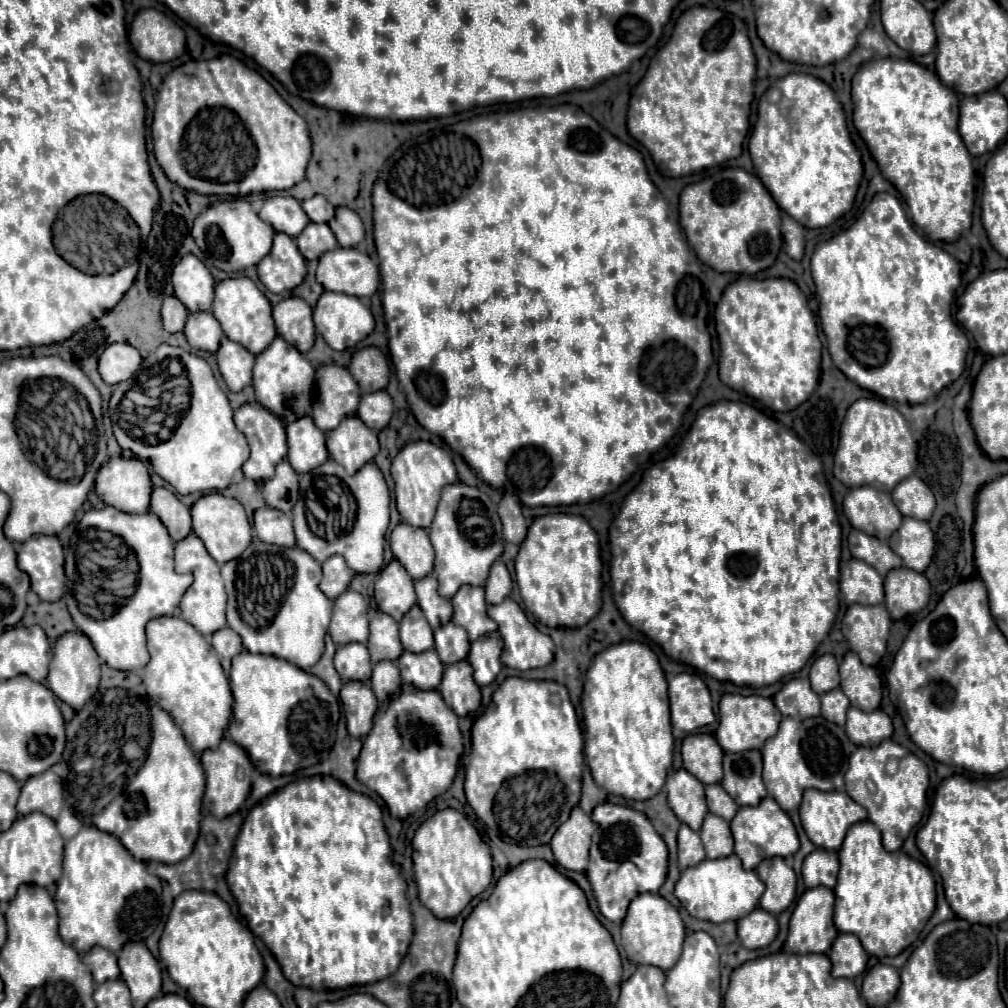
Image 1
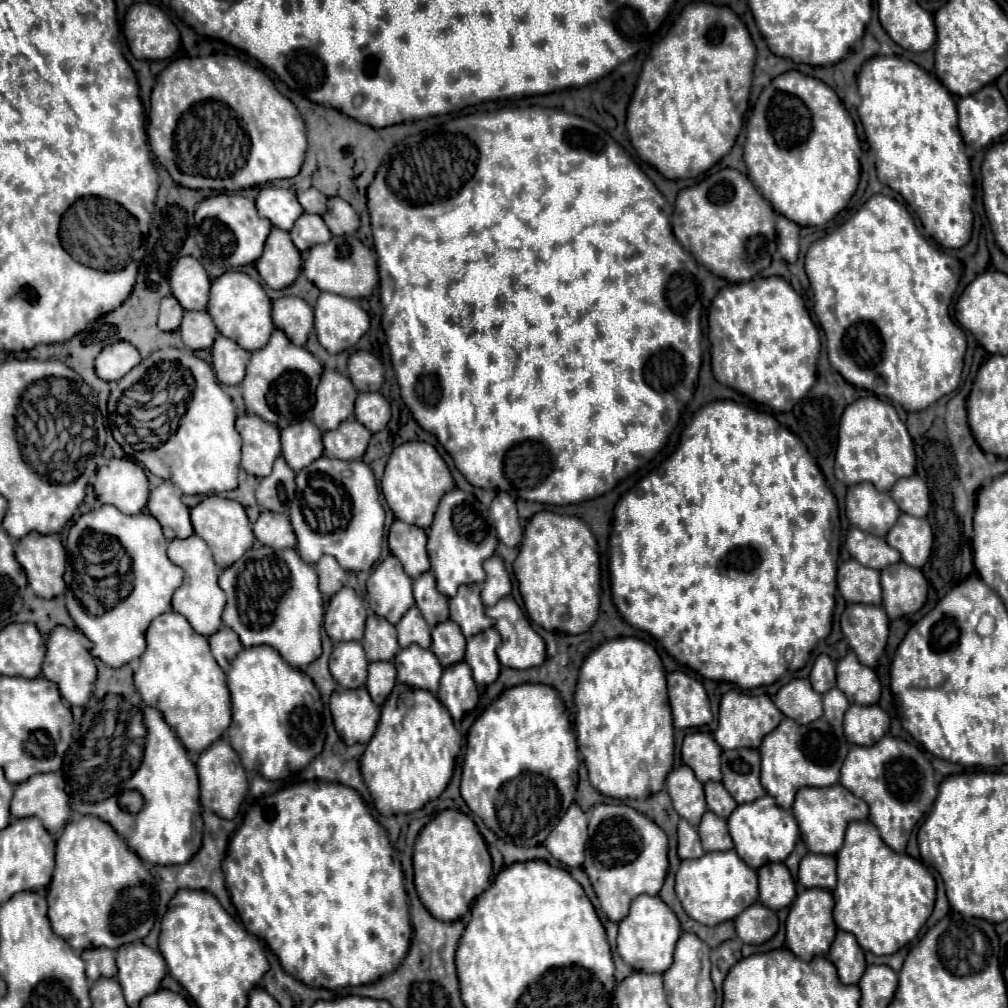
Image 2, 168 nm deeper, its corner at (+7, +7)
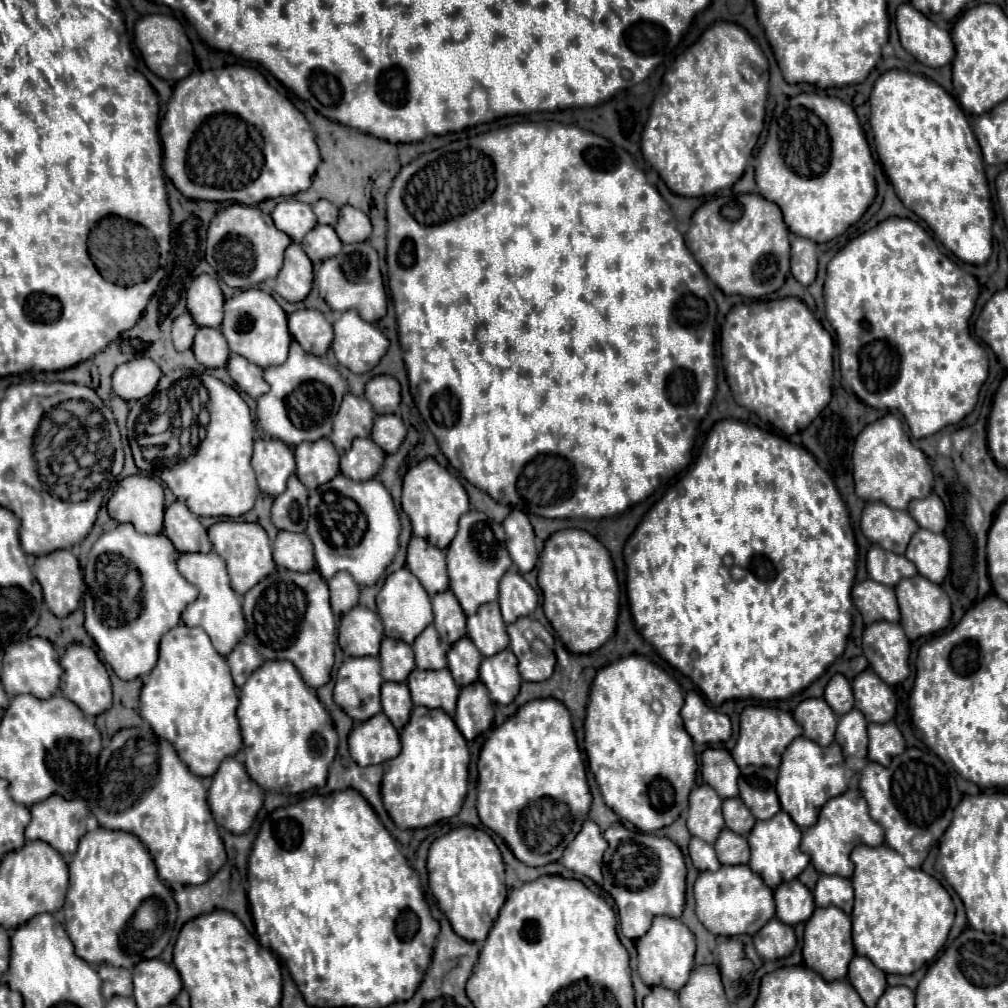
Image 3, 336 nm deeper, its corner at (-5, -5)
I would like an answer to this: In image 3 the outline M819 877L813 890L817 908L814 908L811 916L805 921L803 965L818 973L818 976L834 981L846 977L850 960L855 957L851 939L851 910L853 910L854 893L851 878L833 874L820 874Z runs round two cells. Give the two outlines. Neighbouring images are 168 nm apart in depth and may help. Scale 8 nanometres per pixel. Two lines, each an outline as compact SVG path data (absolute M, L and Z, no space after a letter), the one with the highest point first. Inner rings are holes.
M820 874L813 890L814 902L817 907L834 906L851 916L854 893L851 878L833 874Z
M817 907L814 908L813 913L805 923L804 946L802 947L803 965L828 981L844 979L850 960L855 957L851 939L851 916L844 913L842 909L838 909L838 907Z

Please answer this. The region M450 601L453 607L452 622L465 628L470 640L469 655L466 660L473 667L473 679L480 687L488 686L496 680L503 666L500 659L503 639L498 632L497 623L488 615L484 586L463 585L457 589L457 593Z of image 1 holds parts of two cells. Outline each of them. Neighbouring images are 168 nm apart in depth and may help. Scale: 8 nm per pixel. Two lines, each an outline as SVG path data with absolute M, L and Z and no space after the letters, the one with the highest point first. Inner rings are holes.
M463 585L450 601L453 607L452 622L465 628L470 642L498 631L497 623L488 615L484 586Z
M498 631L480 636L478 640L470 642L469 655L466 660L473 667L473 679L480 687L492 684L500 670L502 662L503 639Z

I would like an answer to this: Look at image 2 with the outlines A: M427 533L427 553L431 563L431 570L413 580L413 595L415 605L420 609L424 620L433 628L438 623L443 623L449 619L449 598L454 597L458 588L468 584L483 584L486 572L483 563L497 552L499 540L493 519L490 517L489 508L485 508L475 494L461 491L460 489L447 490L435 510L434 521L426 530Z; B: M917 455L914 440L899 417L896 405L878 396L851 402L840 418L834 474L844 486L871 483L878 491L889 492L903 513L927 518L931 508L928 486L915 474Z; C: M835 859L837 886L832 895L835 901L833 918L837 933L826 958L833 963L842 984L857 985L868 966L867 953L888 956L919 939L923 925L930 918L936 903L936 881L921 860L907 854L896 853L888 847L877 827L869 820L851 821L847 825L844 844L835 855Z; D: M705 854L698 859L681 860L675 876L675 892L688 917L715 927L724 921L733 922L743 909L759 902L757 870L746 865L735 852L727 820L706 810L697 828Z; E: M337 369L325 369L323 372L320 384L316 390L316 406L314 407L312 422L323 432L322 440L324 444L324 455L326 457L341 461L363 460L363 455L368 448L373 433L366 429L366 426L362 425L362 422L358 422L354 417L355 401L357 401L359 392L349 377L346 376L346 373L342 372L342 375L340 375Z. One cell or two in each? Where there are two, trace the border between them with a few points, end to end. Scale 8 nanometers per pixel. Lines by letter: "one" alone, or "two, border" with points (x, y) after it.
A: two, border (431, 570), (434, 575), (436, 588), (449, 597)
B: two, border (914, 474), (900, 478), (889, 491)
C: two, border (837, 930), (841, 929), (849, 932), (866, 953)
D: two, border (733, 848), (719, 850), (705, 852)
E: two, border (353, 417), (348, 417), (336, 428), (323, 432)

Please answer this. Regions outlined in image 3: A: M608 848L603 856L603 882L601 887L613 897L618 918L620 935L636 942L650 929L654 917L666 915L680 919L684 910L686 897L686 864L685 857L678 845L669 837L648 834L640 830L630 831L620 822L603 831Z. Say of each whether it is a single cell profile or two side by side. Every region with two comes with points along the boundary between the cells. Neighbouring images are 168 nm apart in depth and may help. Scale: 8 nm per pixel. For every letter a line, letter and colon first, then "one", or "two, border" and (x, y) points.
A: one

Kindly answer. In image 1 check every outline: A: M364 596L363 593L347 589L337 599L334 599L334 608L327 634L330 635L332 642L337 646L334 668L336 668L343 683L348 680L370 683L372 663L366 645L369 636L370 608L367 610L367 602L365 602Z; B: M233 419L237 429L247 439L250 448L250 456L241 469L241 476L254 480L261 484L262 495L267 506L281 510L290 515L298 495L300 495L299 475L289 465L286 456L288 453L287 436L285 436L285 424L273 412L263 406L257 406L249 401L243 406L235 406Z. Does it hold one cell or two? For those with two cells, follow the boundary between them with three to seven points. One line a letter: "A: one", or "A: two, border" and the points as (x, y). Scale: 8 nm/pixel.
A: two, border (365, 644), (353, 641), (337, 646)
B: two, border (285, 459), (275, 466), (271, 476), (260, 483)

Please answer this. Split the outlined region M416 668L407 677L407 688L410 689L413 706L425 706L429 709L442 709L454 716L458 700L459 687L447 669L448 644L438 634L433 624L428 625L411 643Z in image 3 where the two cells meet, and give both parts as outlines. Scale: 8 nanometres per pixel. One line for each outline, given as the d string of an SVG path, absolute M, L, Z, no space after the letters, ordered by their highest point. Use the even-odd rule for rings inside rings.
M433 624L428 625L415 637L411 643L416 668L445 669L447 668L448 644L438 634Z
M414 668L407 677L407 688L410 689L413 706L442 709L450 716L454 716L459 687L447 668Z

